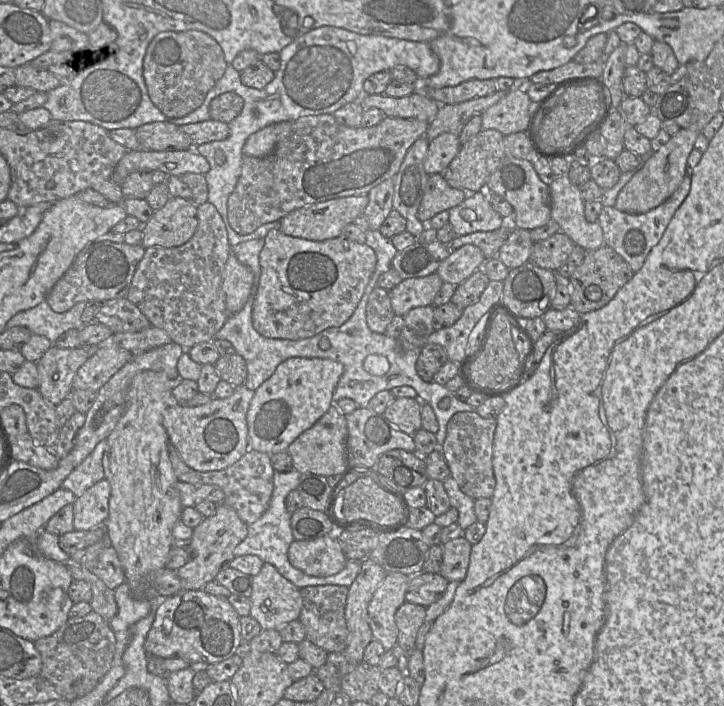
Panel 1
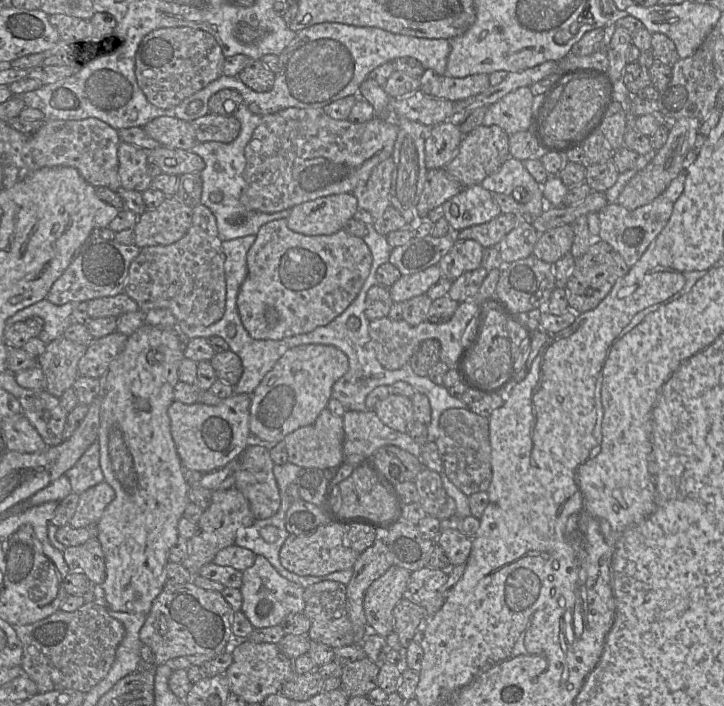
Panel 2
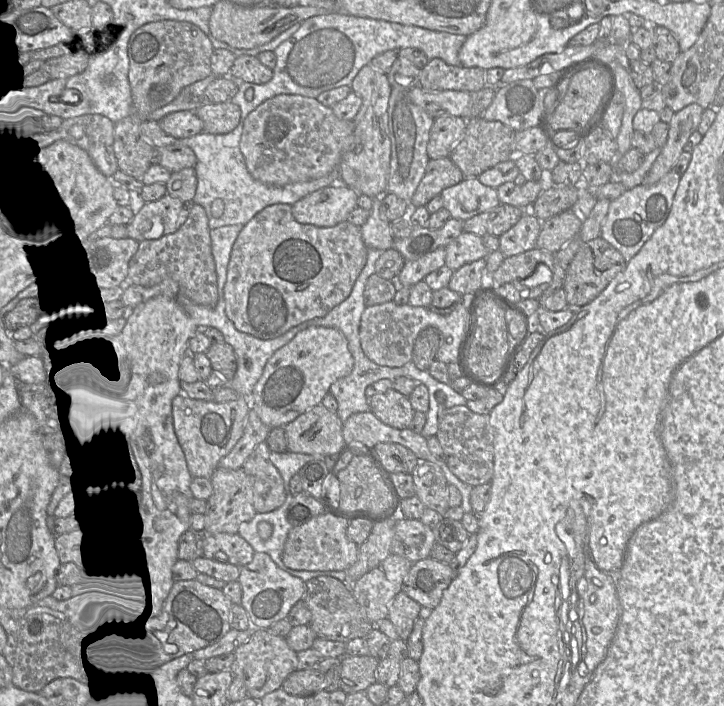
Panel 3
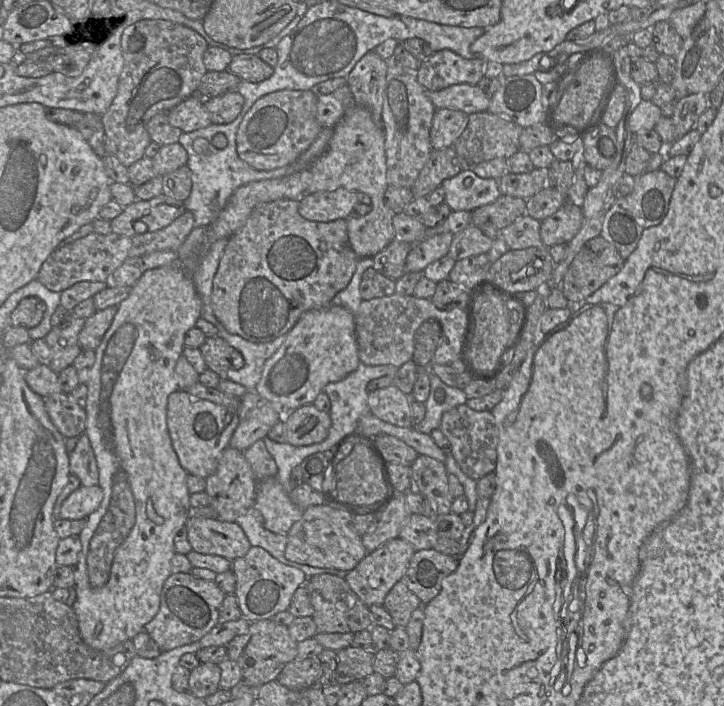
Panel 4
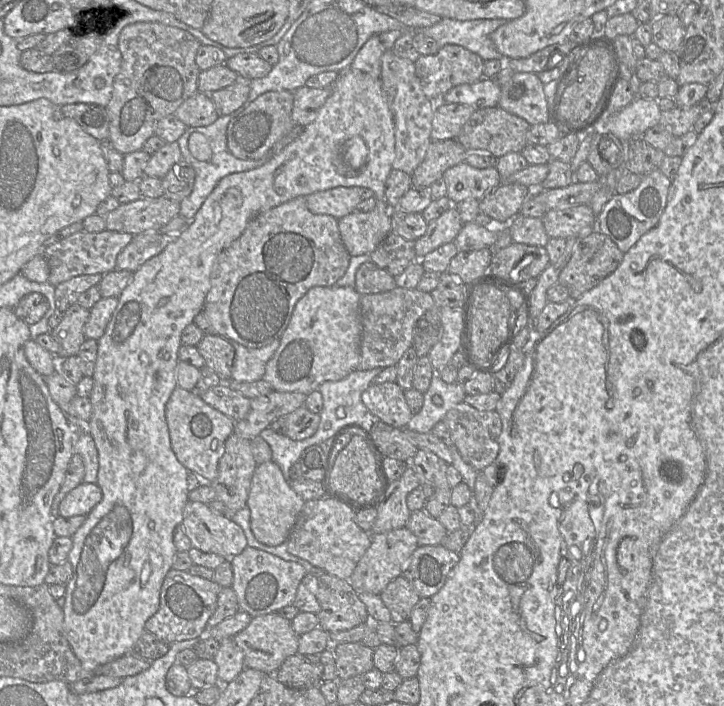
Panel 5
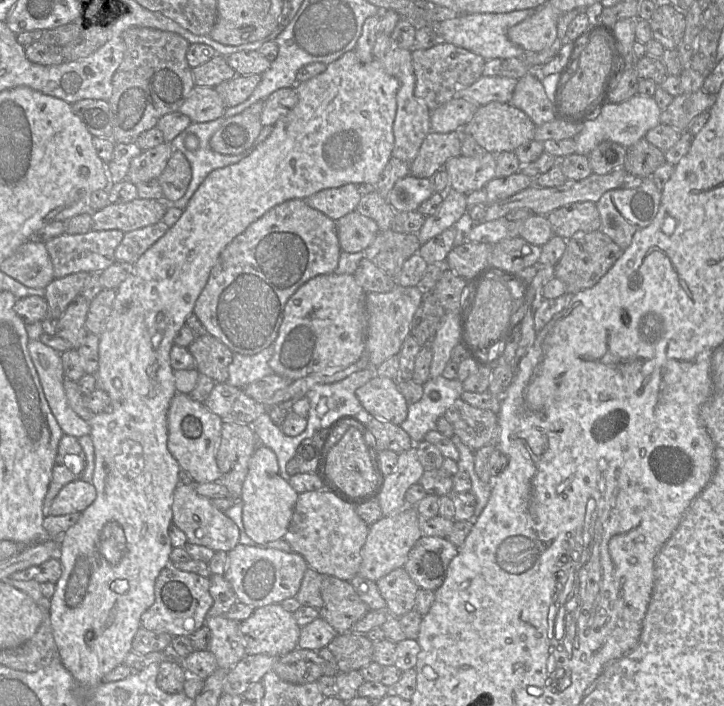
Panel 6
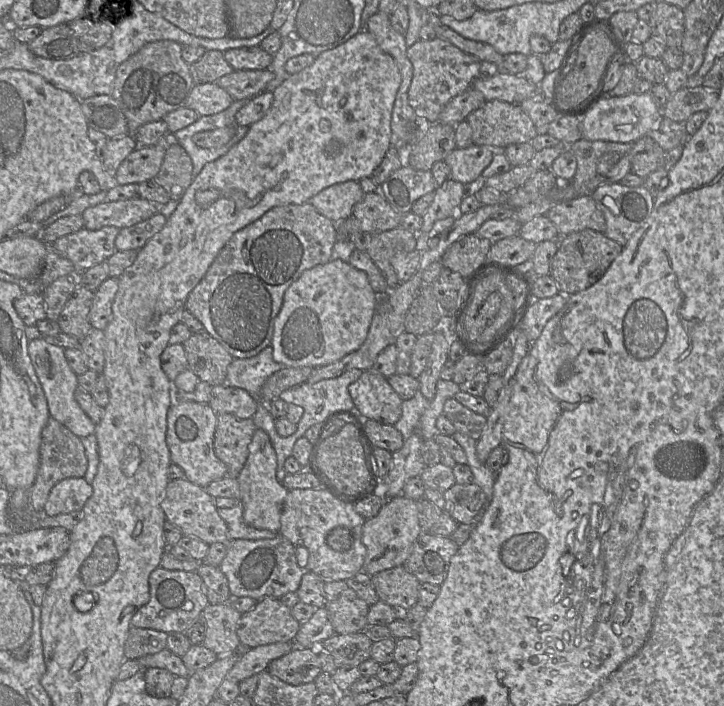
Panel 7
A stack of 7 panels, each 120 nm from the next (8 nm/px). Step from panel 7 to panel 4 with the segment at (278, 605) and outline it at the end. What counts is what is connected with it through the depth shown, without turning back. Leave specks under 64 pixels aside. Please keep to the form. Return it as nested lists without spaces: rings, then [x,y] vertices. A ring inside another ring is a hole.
[[[264,619],[250,622],[247,633],[235,637],[226,647],[228,658],[237,663],[240,668],[242,684],[257,689],[267,682],[276,680],[283,667],[296,658],[297,644],[298,643],[291,638],[287,626],[277,624],[272,619]]]

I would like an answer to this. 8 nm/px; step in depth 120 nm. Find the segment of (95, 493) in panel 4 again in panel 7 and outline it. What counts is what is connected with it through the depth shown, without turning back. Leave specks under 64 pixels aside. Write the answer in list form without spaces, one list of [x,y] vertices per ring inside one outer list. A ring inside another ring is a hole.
[[[83,477],[63,479],[51,489],[42,514],[57,516],[80,511],[92,493],[92,486]]]

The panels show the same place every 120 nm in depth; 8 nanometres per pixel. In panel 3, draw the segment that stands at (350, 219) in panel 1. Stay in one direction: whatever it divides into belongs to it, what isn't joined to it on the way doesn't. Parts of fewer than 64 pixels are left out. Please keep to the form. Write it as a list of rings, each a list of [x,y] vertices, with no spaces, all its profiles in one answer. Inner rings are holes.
[[[338,183],[320,188],[292,205],[294,219],[302,224],[333,227],[347,219],[356,208],[358,194]]]

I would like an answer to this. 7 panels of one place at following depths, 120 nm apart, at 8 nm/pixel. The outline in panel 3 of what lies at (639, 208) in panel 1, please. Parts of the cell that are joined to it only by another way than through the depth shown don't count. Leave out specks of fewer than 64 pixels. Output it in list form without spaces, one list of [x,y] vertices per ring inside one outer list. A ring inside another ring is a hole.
[[[690,104],[674,113],[669,123],[666,143],[644,177],[643,185],[651,186],[656,184],[672,170],[683,152],[688,138],[697,130],[704,110],[698,104]]]

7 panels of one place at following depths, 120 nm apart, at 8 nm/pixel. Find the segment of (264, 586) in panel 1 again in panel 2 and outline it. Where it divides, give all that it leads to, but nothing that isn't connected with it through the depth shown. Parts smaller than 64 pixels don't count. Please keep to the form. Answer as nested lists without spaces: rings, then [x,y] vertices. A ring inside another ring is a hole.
[[[256,555],[254,564],[242,571],[240,591],[243,603],[241,610],[254,628],[281,625],[289,615],[303,612],[304,589],[300,585],[281,576],[264,556]]]

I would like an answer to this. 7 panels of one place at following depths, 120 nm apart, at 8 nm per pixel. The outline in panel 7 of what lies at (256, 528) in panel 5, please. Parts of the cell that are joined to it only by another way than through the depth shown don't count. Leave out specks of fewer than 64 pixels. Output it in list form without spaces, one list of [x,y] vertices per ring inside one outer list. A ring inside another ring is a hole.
[[[256,428],[248,446],[248,457],[237,480],[240,489],[240,502],[243,506],[243,519],[253,528],[279,533],[280,517],[288,489],[276,478],[276,452],[269,436]]]

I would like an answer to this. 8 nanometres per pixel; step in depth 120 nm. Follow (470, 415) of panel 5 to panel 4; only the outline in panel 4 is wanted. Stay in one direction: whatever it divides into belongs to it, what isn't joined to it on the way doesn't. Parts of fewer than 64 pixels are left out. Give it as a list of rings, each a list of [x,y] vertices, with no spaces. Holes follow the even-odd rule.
[[[466,404],[458,405],[443,414],[439,428],[449,440],[451,453],[466,475],[479,480],[495,471],[499,436],[491,411],[476,411]]]

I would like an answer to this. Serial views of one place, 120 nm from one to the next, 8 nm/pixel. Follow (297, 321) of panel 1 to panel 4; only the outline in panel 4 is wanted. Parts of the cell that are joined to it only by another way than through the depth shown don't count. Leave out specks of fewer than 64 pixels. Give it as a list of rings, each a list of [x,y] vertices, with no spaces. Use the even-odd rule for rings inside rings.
[[[275,200],[257,206],[251,212],[245,224],[228,239],[228,243],[220,258],[218,269],[213,278],[211,294],[213,313],[228,333],[238,335],[253,343],[272,342],[278,337],[286,335],[304,312],[313,309],[322,309],[332,304],[335,295],[349,284],[355,272],[356,265],[361,258],[351,248],[347,233],[347,220],[337,219],[329,222],[307,220],[299,214],[298,203],[298,200]]]

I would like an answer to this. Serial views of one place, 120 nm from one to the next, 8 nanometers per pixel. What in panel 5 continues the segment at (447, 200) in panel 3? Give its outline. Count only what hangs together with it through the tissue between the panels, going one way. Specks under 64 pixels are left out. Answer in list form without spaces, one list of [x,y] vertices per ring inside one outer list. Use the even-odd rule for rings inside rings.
[[[465,161],[446,170],[443,176],[453,205],[466,199],[481,200],[503,182],[496,166],[478,169]]]

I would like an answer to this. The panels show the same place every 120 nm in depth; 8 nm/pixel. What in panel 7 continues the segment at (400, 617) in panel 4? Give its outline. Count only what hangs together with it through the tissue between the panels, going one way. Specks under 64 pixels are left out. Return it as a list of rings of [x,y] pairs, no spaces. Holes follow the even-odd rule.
[[[403,565],[380,571],[371,580],[379,600],[400,612],[418,603],[420,582]]]

